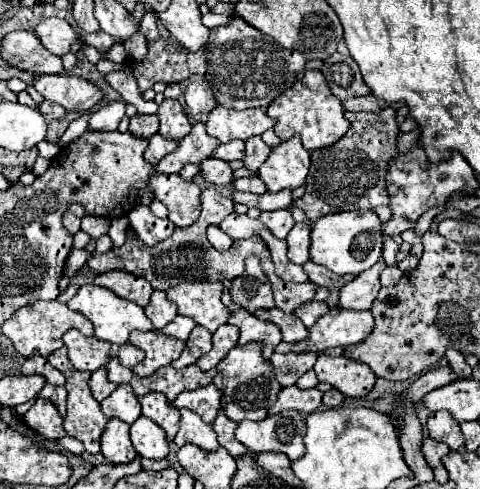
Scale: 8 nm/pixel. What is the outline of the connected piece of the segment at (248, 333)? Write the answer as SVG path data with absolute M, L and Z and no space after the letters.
M239 309L235 313L229 315L231 325L237 325L241 335L239 335L239 345L247 345L253 341L263 341L265 349L263 355L269 359L271 353L275 351L275 347L281 343L281 331L277 329L277 325L269 323L269 321L261 321L255 315L251 315L247 309Z

